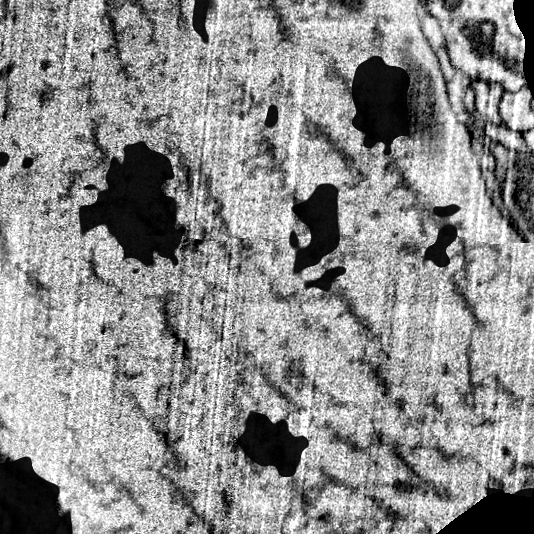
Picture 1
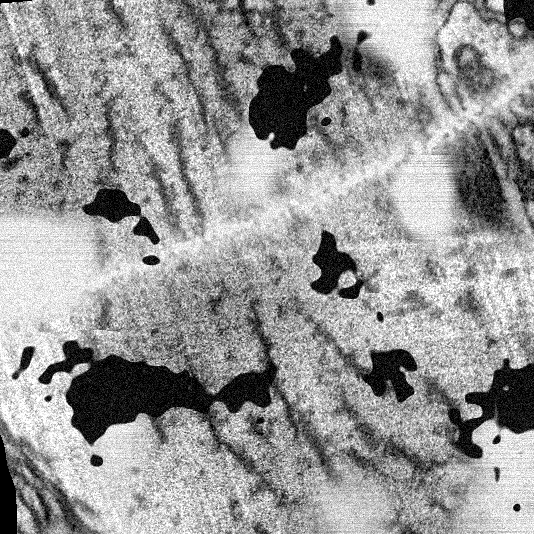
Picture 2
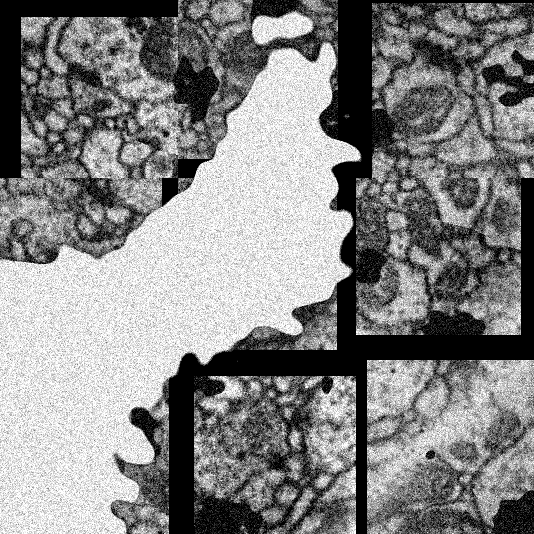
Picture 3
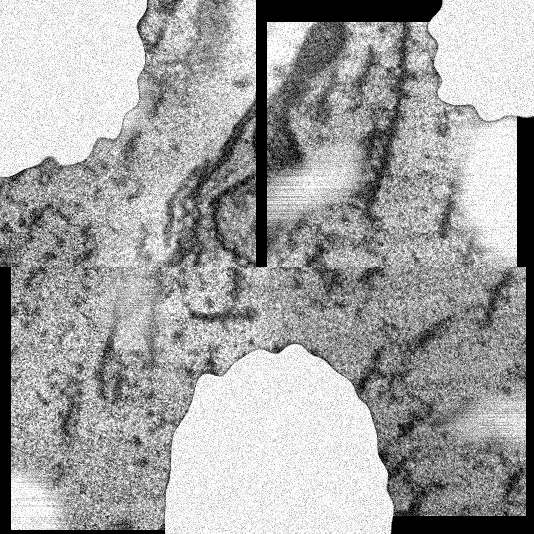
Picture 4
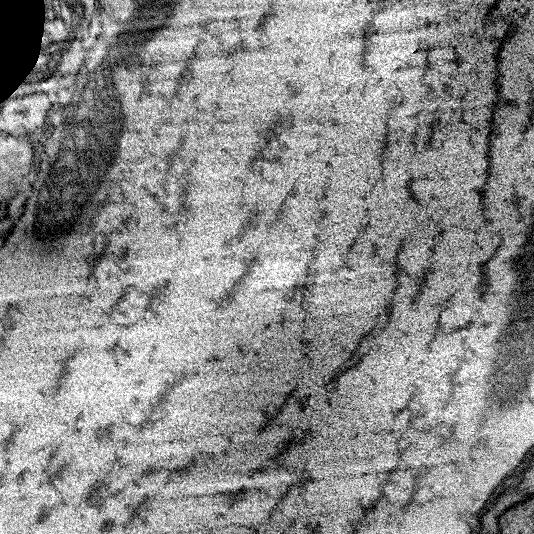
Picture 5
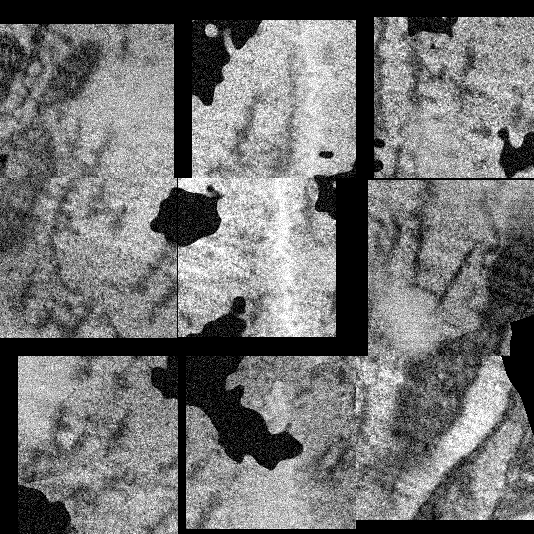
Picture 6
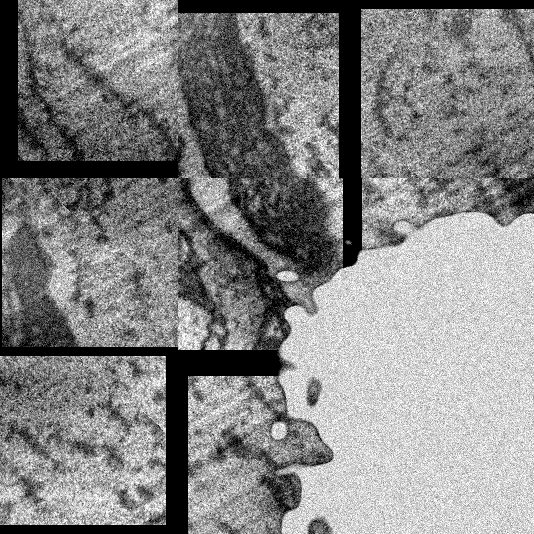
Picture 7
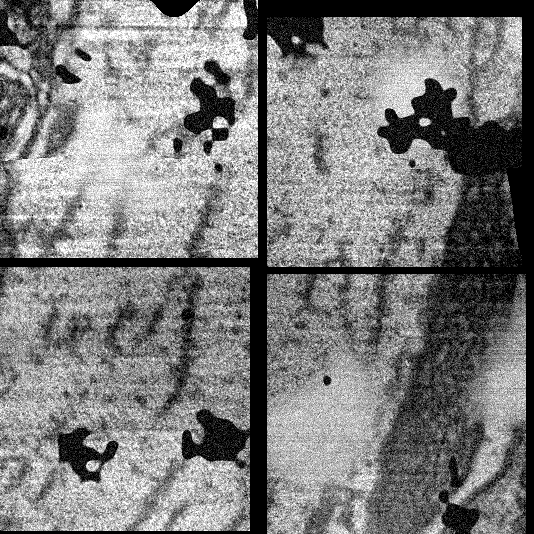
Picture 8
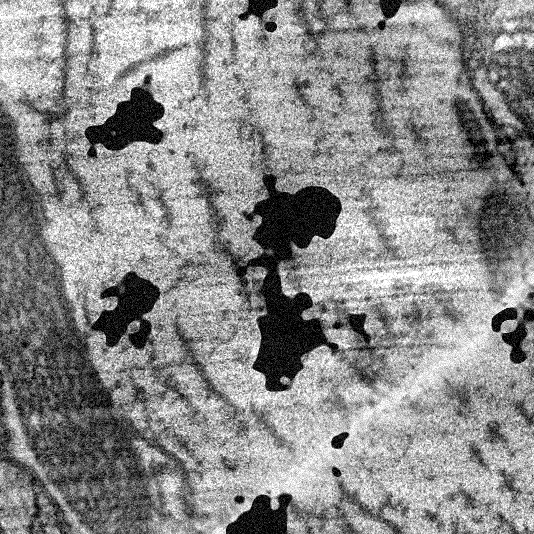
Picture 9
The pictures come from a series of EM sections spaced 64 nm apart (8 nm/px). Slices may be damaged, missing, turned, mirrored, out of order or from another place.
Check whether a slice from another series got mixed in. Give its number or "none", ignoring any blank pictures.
3

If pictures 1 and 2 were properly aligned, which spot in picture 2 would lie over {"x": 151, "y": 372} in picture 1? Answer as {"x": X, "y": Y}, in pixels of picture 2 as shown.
{"x": 214, "y": 434}

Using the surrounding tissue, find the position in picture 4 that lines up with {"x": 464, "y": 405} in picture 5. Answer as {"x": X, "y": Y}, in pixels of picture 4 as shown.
{"x": 162, "y": 92}

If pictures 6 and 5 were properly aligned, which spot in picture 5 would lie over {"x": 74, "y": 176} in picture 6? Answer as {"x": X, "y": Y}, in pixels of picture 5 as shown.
{"x": 137, "y": 135}

